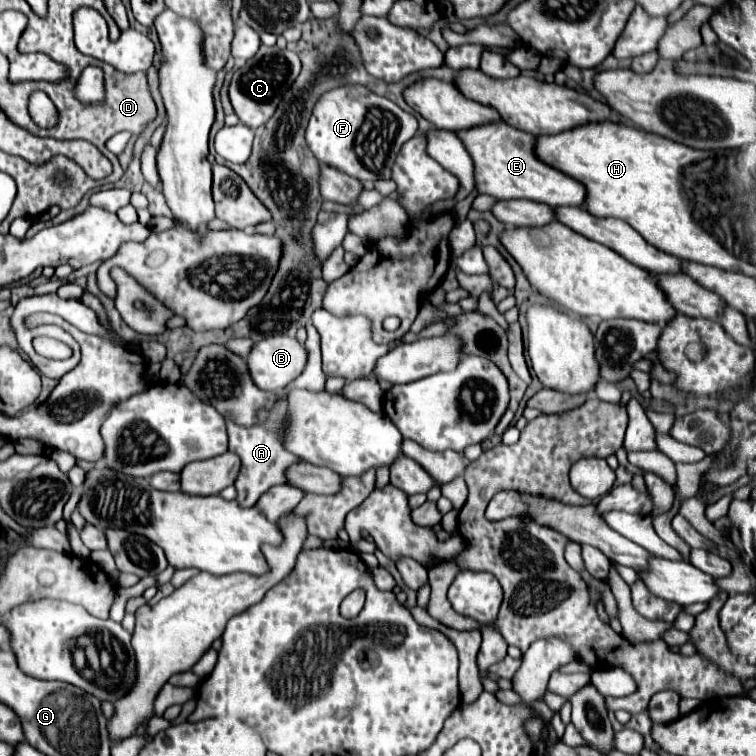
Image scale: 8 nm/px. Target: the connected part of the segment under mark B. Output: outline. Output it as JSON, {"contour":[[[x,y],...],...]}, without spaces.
{"contour":[[[275,335],[255,343],[249,357],[245,357],[245,363],[259,389],[279,393],[301,375],[307,363],[307,351],[297,339]]]}

